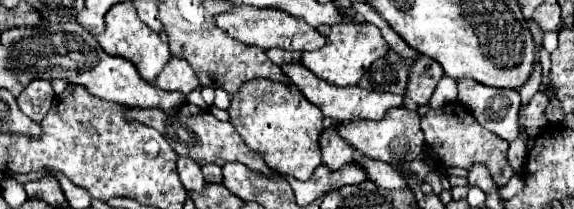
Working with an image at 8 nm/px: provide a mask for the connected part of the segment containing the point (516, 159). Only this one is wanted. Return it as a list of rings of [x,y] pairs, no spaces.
[[[522,134],[518,140],[510,142],[510,150],[508,150],[508,164],[510,164],[510,168],[514,170],[514,174],[522,174],[522,170],[524,170],[526,154],[528,154],[526,138],[528,138],[528,136]]]

